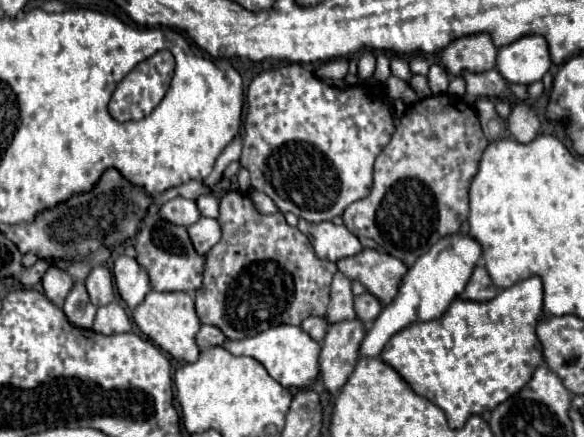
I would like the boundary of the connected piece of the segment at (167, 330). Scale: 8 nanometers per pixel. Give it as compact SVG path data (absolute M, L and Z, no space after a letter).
M150 291L144 299L144 303L140 303L134 311L134 321L138 325L138 329L150 337L160 349L168 351L174 359L184 359L188 363L198 361L200 355L200 347L196 345L196 333L200 331L200 319L196 315L196 307L194 307L194 299L190 297L190 293L184 291L174 291L174 293L160 293L160 291Z

